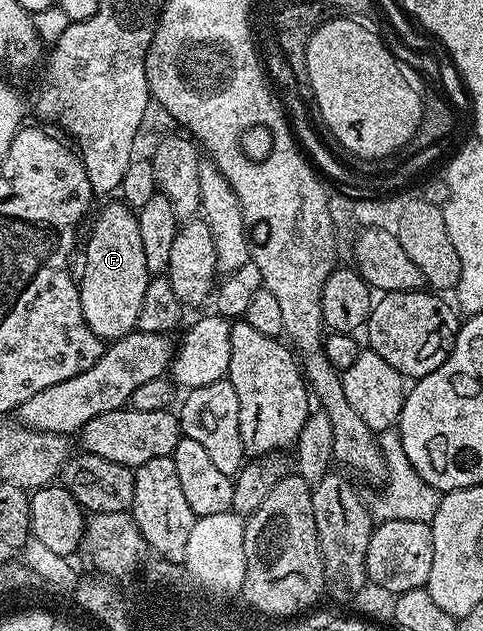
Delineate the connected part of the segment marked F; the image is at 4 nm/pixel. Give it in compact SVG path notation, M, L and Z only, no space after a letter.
M122 200L111 201L96 215L87 237L87 262L78 282L85 323L107 343L132 332L141 311L141 299L145 299L148 280L136 210Z

